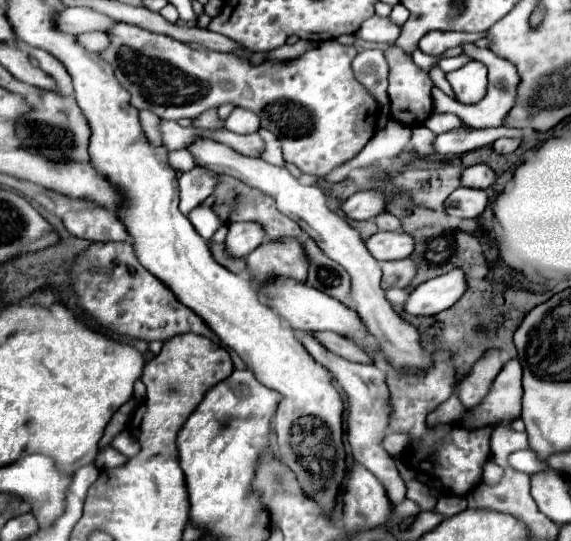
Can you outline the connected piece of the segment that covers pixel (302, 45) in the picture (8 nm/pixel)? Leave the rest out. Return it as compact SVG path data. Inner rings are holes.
M301 39L294 45L284 44L280 48L270 51L268 53L267 59L291 60L301 56L309 48L316 47L318 45L318 42L306 41Z

